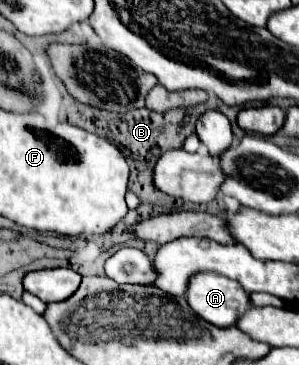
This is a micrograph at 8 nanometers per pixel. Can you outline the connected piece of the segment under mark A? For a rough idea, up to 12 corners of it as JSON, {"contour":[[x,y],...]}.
{"contour":[[199,271],[189,307],[217,327],[231,327],[251,303],[227,277]]}

